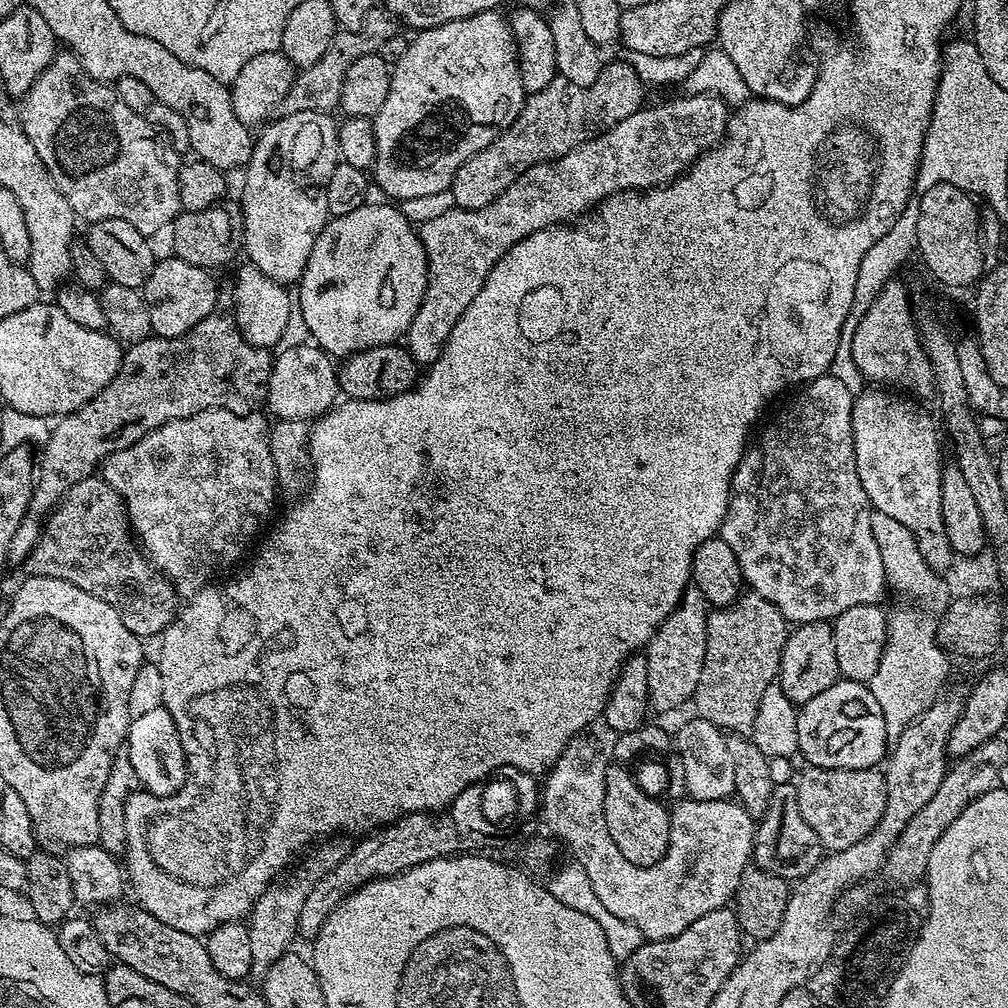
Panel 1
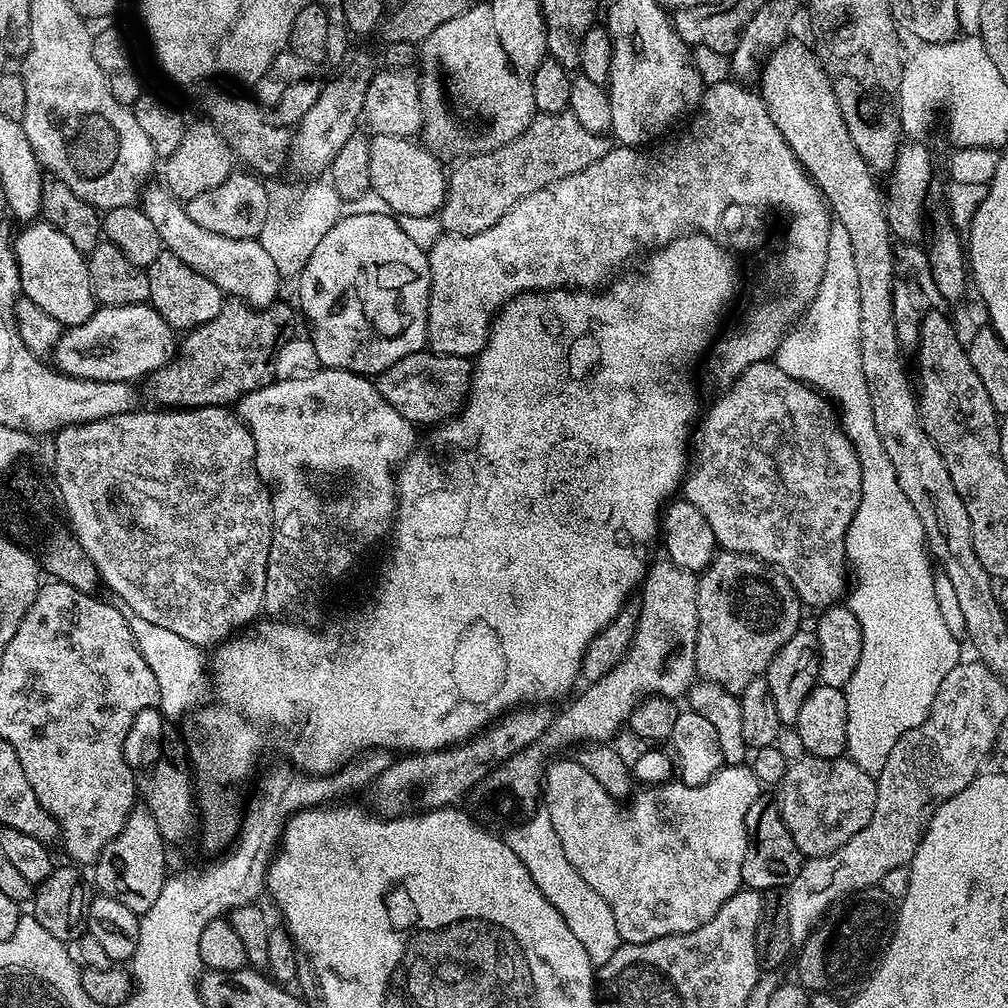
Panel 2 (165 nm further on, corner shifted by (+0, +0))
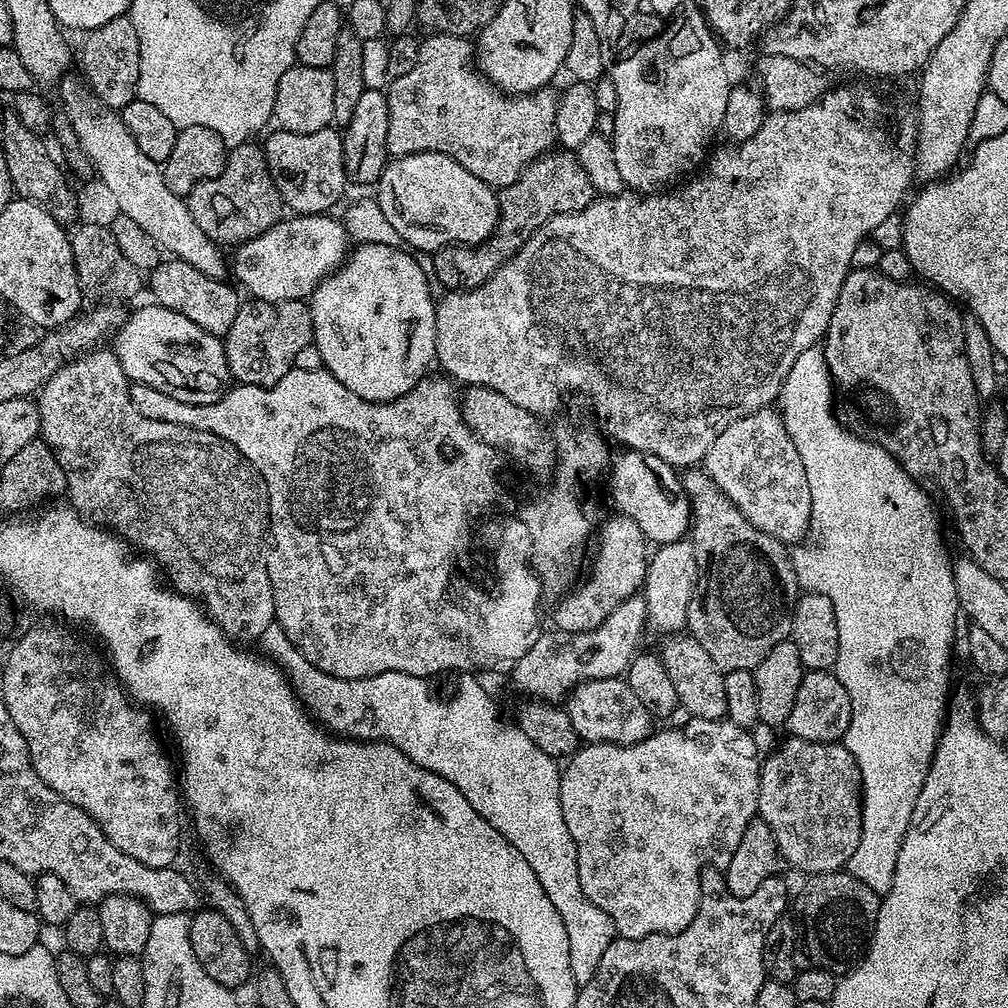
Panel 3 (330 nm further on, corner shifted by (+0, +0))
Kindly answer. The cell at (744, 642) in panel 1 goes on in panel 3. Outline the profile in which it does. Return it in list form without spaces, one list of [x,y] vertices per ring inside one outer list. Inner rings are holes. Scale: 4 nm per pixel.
[[[699,467],[687,469],[682,479],[688,500],[692,503],[691,531],[694,533],[698,566],[696,595],[688,607],[687,631],[724,672],[755,670],[758,662],[762,662],[778,642],[789,639],[792,634],[792,611],[796,609],[802,589],[792,569],[789,549],[778,538],[751,524]]]

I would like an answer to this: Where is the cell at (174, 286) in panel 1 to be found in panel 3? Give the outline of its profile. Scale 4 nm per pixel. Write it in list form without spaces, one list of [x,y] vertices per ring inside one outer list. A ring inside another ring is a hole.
[[[175,258],[161,259],[159,266],[151,269],[149,276],[152,277],[149,280],[147,277],[146,288],[152,291],[151,299],[155,303],[161,304],[166,310],[174,310],[174,314],[190,318],[194,326],[202,326],[202,330],[215,336],[222,338],[230,330],[242,303],[241,293],[231,283],[228,285],[224,284],[223,279],[210,278],[202,274],[202,270],[194,270],[194,266],[185,260]]]

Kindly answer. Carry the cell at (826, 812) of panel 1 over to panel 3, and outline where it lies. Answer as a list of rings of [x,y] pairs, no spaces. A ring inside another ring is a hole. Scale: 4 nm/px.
[[[794,735],[777,752],[763,757],[758,782],[759,819],[770,826],[774,842],[778,842],[783,863],[797,868],[803,874],[818,872],[839,872],[858,850],[858,838],[862,838],[862,806],[860,805],[860,771],[854,754],[843,743],[806,742]]]

